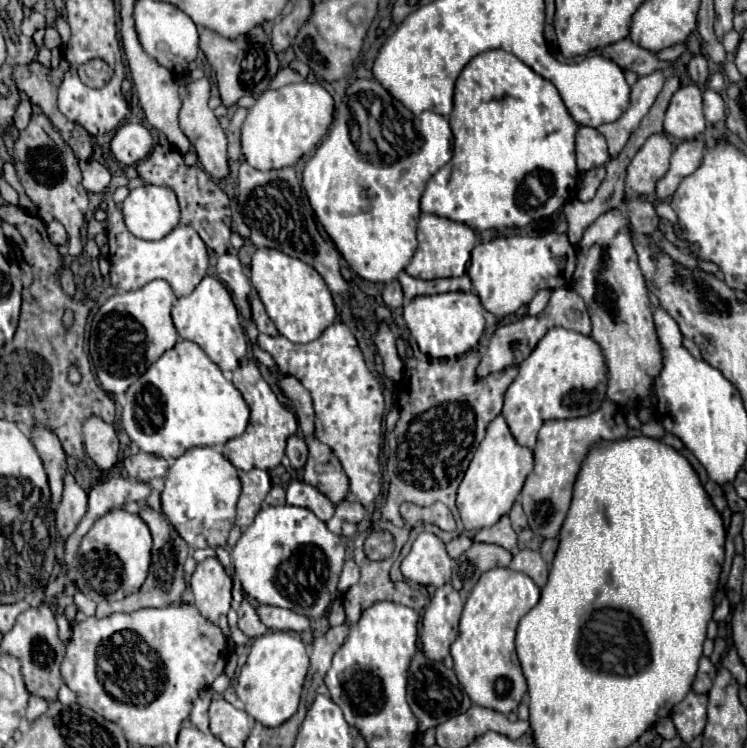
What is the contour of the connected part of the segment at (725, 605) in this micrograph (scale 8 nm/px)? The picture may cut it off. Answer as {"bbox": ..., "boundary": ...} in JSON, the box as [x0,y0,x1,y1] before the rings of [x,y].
{"bbox":[713,596,731,622],"boundary":[[[725,596],[721,603],[715,608],[713,612],[713,619],[716,622],[721,622],[723,620],[726,620],[731,612],[731,604],[728,600],[728,598]]]}

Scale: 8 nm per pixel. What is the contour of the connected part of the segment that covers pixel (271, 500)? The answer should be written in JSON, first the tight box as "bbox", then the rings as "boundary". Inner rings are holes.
{"bbox":[265,485,285,506],"boundary":[[[273,485],[267,494],[265,501],[273,506],[285,504],[285,490],[281,486]]]}

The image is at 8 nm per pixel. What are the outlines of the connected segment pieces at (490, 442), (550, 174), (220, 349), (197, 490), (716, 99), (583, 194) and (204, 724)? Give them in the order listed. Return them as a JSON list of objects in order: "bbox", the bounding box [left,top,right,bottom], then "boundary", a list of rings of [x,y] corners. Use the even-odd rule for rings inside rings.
[{"bbox":[458,416,534,530],"boundary":[[[496,416],[496,420],[492,420],[488,424],[486,436],[480,442],[478,450],[474,452],[474,458],[464,474],[464,480],[460,482],[458,488],[458,510],[460,510],[460,518],[464,522],[466,530],[480,530],[480,528],[488,528],[492,524],[496,524],[500,520],[500,516],[504,516],[506,512],[510,512],[514,500],[518,498],[526,476],[532,472],[534,468],[534,458],[532,458],[532,450],[520,446],[506,420],[502,416]]]},{"bbox":[420,50,578,230],"boundary":[[[488,50],[468,62],[464,72],[456,80],[454,112],[450,114],[450,126],[454,130],[454,156],[428,180],[420,200],[422,212],[468,224],[472,230],[510,226],[522,228],[532,220],[554,214],[564,206],[570,196],[574,196],[578,180],[574,134],[578,130],[578,124],[572,120],[566,106],[562,104],[562,96],[558,94],[556,86],[538,76],[514,54],[506,50]]]},{"bbox":[172,276,248,370],"boundary":[[[206,276],[192,294],[176,297],[172,305],[172,320],[178,334],[184,340],[196,342],[210,356],[210,360],[218,364],[220,370],[236,370],[240,364],[240,358],[246,356],[248,338],[240,324],[238,310],[232,302],[230,292],[218,278]]]},{"bbox":[162,444,240,548],"boundary":[[[220,444],[190,448],[180,458],[170,462],[170,468],[166,474],[166,486],[162,490],[162,512],[166,514],[174,530],[180,534],[180,538],[184,538],[192,548],[224,546],[228,540],[228,532],[234,526],[236,502],[240,496],[240,480],[238,480],[236,468],[220,454],[221,448]]]},{"bbox":[704,90,726,122],"boundary":[[[704,90],[704,116],[708,122],[718,122],[726,116],[724,100],[714,90]]]},{"bbox":[578,166,606,200],"boundary":[[[604,166],[592,168],[592,170],[586,174],[584,182],[582,182],[582,188],[580,188],[580,192],[578,192],[578,198],[580,198],[580,200],[592,200],[594,194],[596,194],[596,190],[598,190],[598,186],[600,186],[600,182],[604,180],[604,176],[606,176],[606,168],[604,168]]]},{"bbox":[190,688,214,732],"boundary":[[[210,688],[200,692],[200,696],[196,698],[196,702],[192,706],[192,712],[190,712],[190,722],[202,732],[208,732],[208,706],[210,706],[212,694],[214,692]]]}]

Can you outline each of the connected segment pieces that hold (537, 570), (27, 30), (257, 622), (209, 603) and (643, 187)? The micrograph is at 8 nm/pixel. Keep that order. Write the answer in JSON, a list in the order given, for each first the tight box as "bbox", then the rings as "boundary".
[{"bbox":[510,550,548,588],"boundary":[[[520,550],[512,562],[510,562],[510,568],[512,570],[518,570],[518,572],[524,572],[528,574],[538,588],[544,588],[546,580],[548,580],[548,564],[542,560],[540,552],[534,552],[534,550]]]},{"bbox":[22,12,44,36],"boundary":[[[28,12],[26,16],[24,16],[24,22],[22,22],[22,32],[26,34],[26,36],[32,36],[38,28],[42,28],[44,26],[44,16],[42,14],[38,14],[38,12]]]},{"bbox":[236,598,268,638],"boundary":[[[246,598],[240,602],[240,608],[236,612],[238,612],[238,626],[246,636],[258,638],[268,632],[268,628],[262,624],[262,620],[256,612],[256,606],[250,604]]]},{"bbox":[190,558,236,650],"boundary":[[[206,558],[200,562],[190,578],[190,588],[194,592],[194,606],[198,612],[222,630],[228,640],[228,648],[234,650],[236,644],[230,638],[230,626],[226,618],[232,602],[232,580],[224,572],[222,564],[216,558]]]},{"bbox":[626,134,672,194],"boundary":[[[652,134],[630,162],[626,186],[636,194],[654,192],[656,182],[668,170],[670,154],[672,154],[672,144],[666,138],[666,134]]]}]

